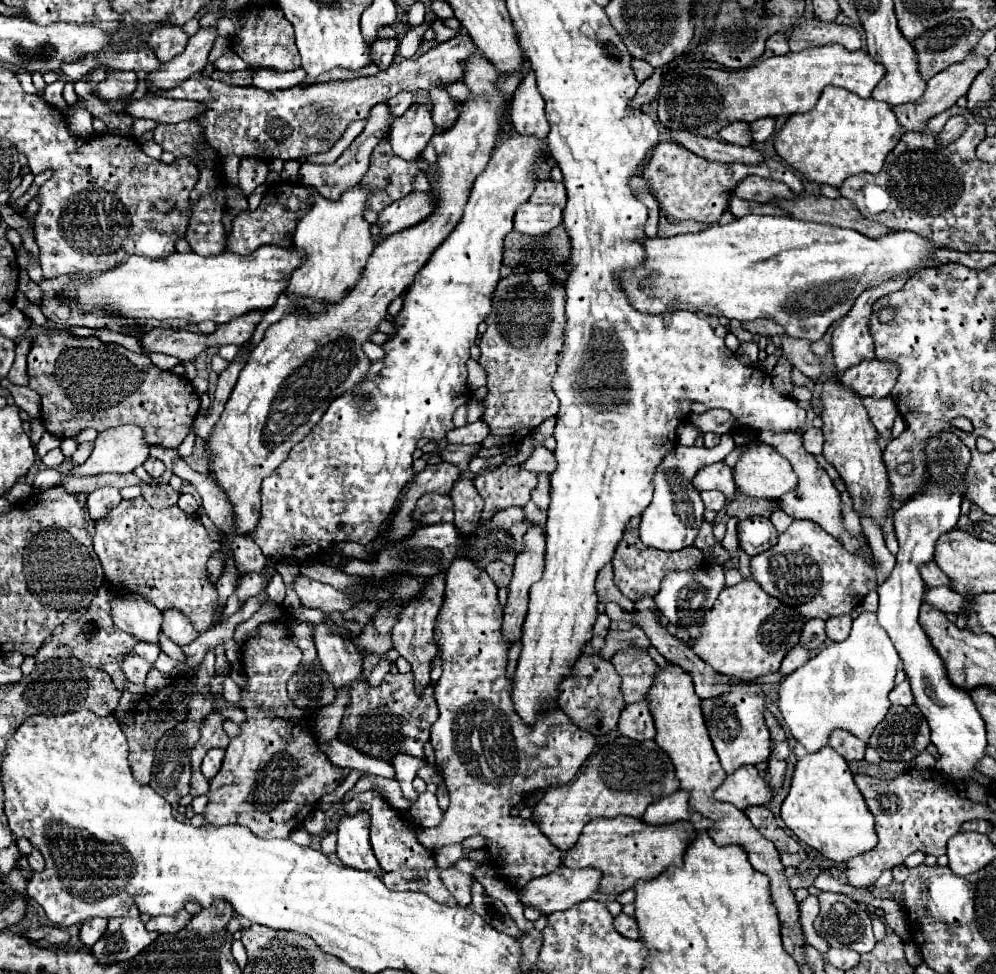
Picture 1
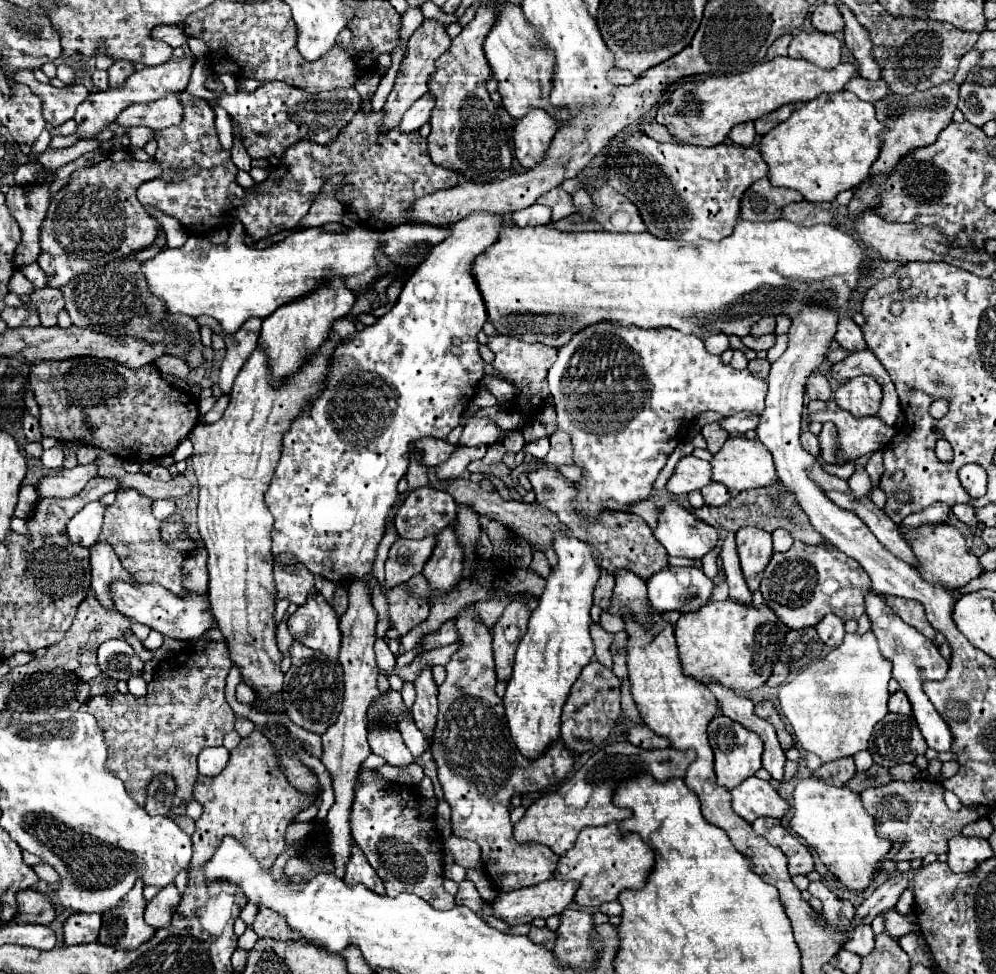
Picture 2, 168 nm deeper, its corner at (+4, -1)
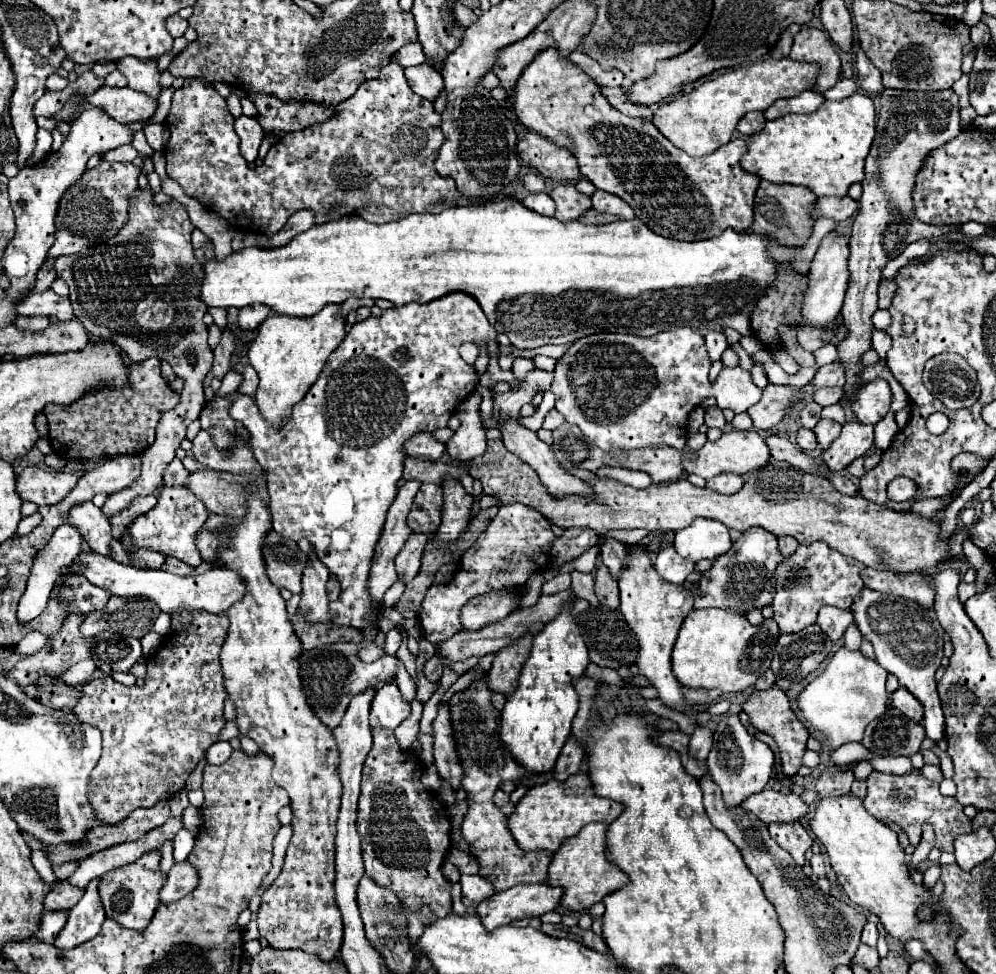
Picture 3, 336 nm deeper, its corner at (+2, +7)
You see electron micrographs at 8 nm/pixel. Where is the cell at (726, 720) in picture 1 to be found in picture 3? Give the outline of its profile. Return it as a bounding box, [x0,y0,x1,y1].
[707,713,773,805]

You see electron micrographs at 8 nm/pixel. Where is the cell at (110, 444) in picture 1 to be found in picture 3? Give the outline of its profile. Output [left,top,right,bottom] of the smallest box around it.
[17,467,77,505]

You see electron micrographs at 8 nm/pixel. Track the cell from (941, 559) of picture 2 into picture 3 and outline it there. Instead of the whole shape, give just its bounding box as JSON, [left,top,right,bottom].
[469,439,949,573]

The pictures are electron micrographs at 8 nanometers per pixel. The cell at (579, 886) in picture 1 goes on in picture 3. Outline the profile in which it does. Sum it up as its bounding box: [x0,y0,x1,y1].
[475,883,563,929]

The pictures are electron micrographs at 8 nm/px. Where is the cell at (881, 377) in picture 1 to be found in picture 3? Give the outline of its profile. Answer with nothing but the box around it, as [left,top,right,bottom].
[851,379,891,423]

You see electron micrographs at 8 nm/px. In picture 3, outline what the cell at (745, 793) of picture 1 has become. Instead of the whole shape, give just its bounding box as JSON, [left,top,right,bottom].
[741,785,809,823]

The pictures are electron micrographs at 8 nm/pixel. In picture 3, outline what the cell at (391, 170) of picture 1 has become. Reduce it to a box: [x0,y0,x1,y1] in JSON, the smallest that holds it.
[165,61,459,235]

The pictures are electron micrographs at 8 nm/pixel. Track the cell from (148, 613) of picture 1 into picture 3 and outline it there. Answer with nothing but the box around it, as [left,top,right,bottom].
[69,501,111,557]

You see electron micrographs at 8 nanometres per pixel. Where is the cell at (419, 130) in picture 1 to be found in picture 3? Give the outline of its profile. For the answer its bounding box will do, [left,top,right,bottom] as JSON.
[405,65,443,101]

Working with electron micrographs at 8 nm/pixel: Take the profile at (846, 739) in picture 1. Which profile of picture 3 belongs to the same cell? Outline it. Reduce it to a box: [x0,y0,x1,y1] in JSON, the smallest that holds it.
[815,767,855,797]

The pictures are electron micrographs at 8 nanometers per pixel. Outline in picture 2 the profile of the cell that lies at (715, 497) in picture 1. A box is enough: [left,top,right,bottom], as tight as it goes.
[701,483,731,505]

